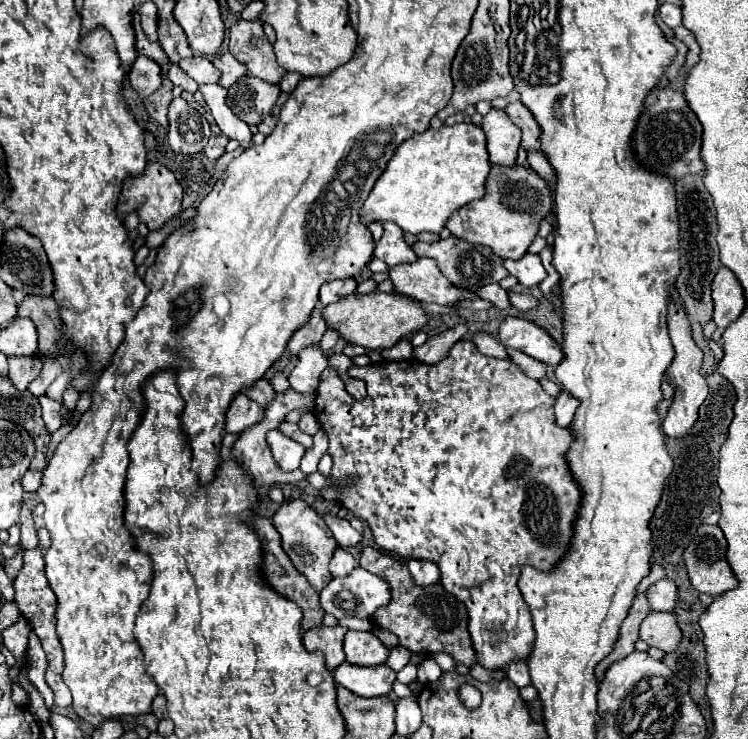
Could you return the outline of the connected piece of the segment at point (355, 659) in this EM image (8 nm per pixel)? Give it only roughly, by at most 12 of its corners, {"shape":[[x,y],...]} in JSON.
{"shape":[[348,630],[346,662],[378,666],[390,650],[372,632]]}

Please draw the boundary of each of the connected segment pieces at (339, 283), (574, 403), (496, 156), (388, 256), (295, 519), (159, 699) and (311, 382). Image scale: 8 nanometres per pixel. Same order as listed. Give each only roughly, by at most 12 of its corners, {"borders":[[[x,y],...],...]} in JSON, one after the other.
{"borders":[[[334,280],[320,288],[324,306],[354,294],[356,280]],[[558,396],[554,412],[556,424],[568,428],[574,419],[578,400]],[[492,108],[480,128],[492,164],[516,164],[520,128]],[[384,224],[374,256],[390,268],[414,262],[414,250],[396,224]],[[304,500],[284,502],[272,522],[282,548],[316,592],[332,580],[338,546]],[[162,692],[152,702],[158,720],[168,716],[166,696]],[[320,346],[300,352],[290,388],[314,394],[328,358]]]}

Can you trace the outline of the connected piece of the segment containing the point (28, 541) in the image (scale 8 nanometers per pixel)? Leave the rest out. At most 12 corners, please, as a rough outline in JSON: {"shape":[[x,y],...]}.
{"shape":[[22,528],[24,548],[38,548],[36,528]]}

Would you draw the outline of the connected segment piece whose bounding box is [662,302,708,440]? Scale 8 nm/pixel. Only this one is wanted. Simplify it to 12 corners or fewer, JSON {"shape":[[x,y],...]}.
{"shape":[[670,304],[674,360],[666,380],[676,396],[662,430],[684,438],[708,396],[684,308]]}

